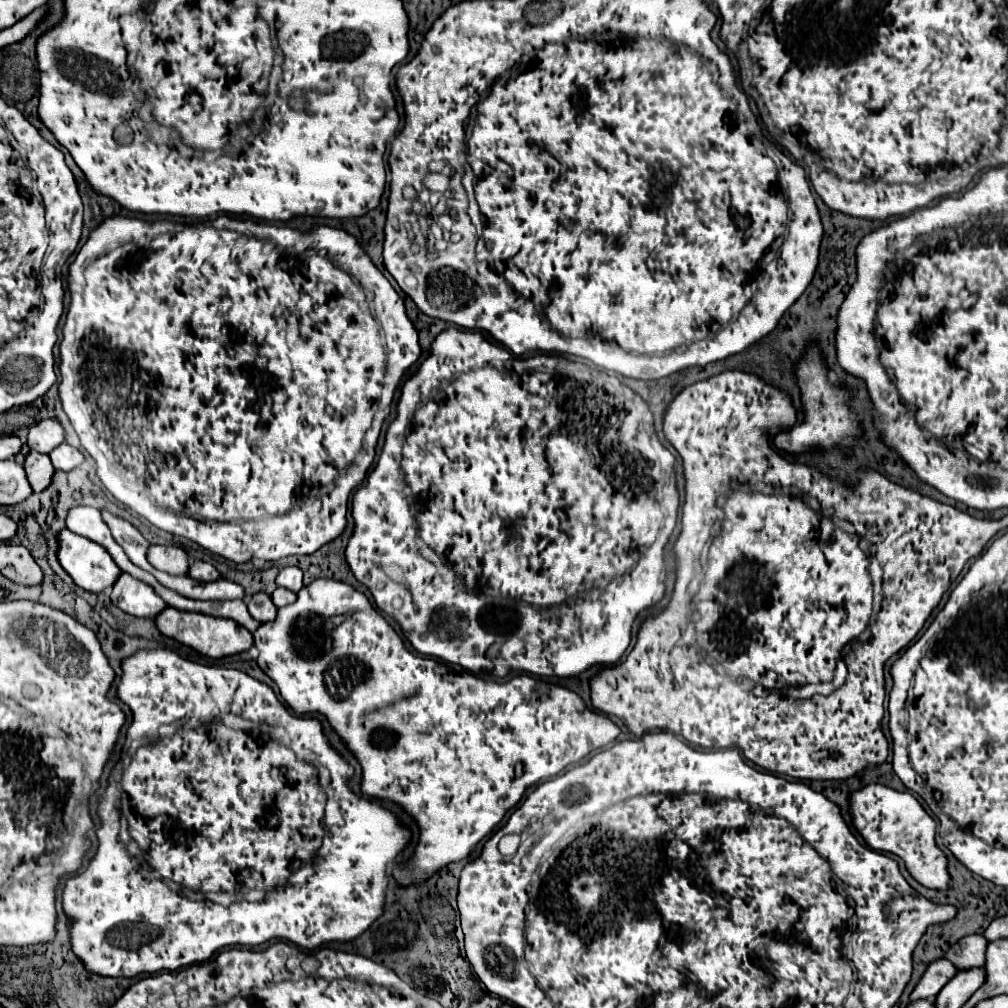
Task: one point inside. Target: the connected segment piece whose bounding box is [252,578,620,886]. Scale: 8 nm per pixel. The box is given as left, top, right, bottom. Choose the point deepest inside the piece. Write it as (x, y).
(443, 744)

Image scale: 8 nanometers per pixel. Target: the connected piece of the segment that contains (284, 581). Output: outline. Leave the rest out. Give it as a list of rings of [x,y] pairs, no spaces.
[[[282,568],[276,576],[276,586],[298,592],[302,588],[302,570],[300,568]]]

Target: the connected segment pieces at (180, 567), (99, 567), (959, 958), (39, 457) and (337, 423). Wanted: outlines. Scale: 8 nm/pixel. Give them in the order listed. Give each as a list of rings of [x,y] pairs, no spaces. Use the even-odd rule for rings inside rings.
[[[150,546],[148,562],[162,572],[184,576],[188,570],[188,554],[180,546]]]
[[[60,530],[58,536],[58,562],[70,574],[76,586],[88,592],[102,592],[112,588],[112,582],[120,576],[116,564],[102,546],[88,542],[88,538],[80,538],[70,530]]]
[[[982,934],[974,936],[964,936],[960,942],[948,948],[944,954],[946,960],[954,964],[956,970],[970,970],[970,968],[982,968],[984,966],[984,950],[988,942],[984,942]]]
[[[30,452],[24,460],[24,470],[26,470],[26,476],[28,476],[28,484],[34,492],[42,492],[48,482],[52,480],[52,474],[54,474],[54,468],[52,468],[52,462],[46,454],[40,454],[40,452]]]
[[[114,214],[102,220],[90,232],[90,240],[80,248],[68,276],[70,306],[66,310],[66,320],[62,326],[62,380],[58,384],[62,408],[70,424],[74,426],[82,448],[94,458],[96,476],[100,478],[104,488],[118,502],[138,512],[156,528],[174,536],[184,536],[200,544],[208,552],[218,554],[236,564],[250,562],[252,558],[274,562],[284,556],[314,554],[324,544],[338,538],[348,524],[348,496],[356,486],[362,484],[368,468],[372,465],[379,434],[392,410],[390,402],[394,398],[394,390],[402,376],[422,354],[422,348],[418,344],[418,332],[406,316],[404,300],[396,294],[396,290],[374,266],[370,256],[364,252],[364,248],[356,242],[352,234],[328,226],[318,226],[310,232],[302,232],[290,226],[274,226],[256,220],[236,220],[230,216],[220,216],[214,220],[214,226],[220,228],[214,228],[210,224],[212,222],[208,220],[196,224],[182,224],[170,220],[148,222],[132,216]],[[142,236],[150,238],[146,238],[146,242],[140,242]],[[366,292],[374,296],[372,300],[376,300],[376,308],[366,300]]]

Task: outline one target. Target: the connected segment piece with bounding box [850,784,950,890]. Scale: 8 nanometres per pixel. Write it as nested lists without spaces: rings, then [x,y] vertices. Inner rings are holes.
[[[868,784],[850,796],[850,812],[856,830],[874,850],[888,850],[906,862],[910,874],[924,886],[944,890],[950,886],[946,856],[936,846],[936,822],[910,792],[896,792],[882,784]]]

